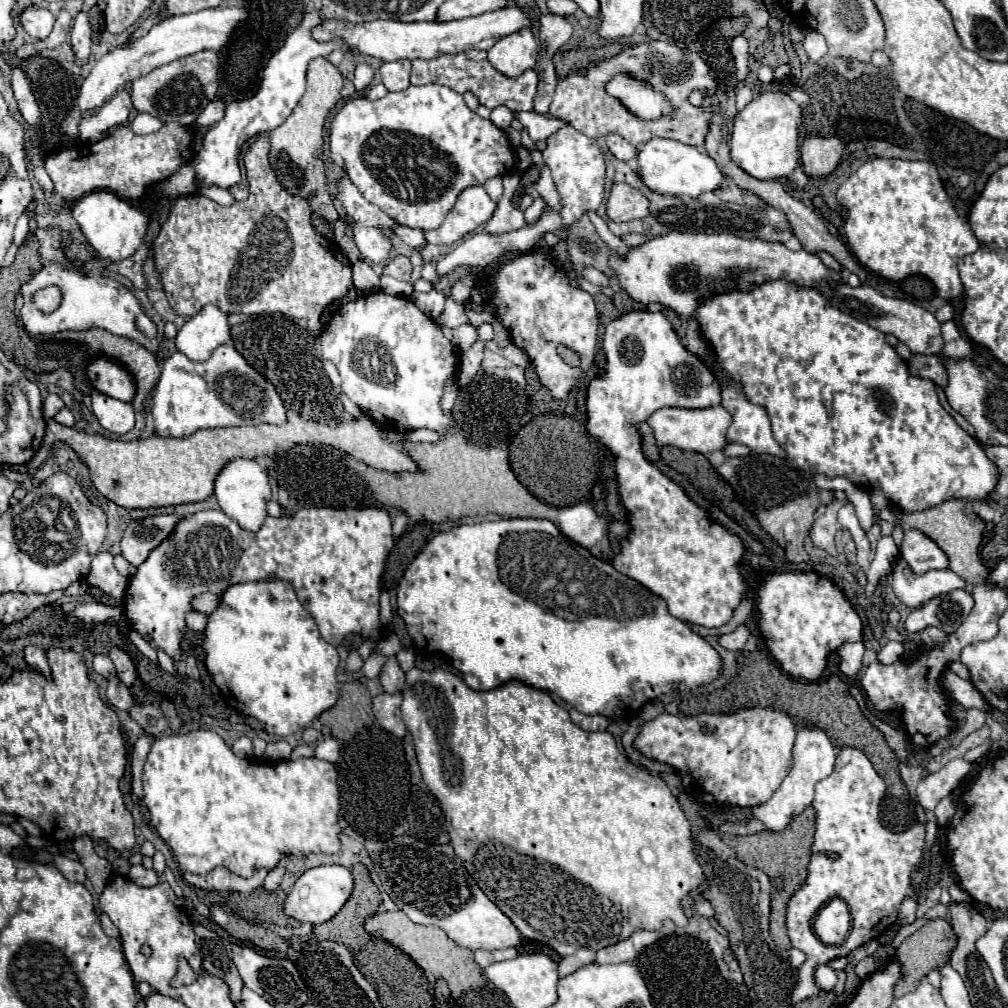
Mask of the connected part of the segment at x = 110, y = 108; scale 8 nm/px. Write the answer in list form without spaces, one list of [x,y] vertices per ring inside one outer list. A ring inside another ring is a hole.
[[[117,92],[111,100],[107,100],[99,110],[95,110],[89,120],[87,116],[81,120],[79,130],[81,130],[81,140],[83,142],[97,142],[103,138],[103,132],[107,132],[113,126],[121,126],[127,122],[131,112],[131,96],[129,92]]]

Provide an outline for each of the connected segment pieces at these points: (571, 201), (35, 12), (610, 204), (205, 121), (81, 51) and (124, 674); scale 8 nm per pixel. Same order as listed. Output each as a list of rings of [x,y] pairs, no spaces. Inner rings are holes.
[[[563,126],[547,138],[547,148],[543,150],[543,160],[551,168],[553,182],[561,194],[561,218],[565,226],[571,226],[587,210],[597,210],[603,200],[603,180],[605,180],[605,156],[597,140],[577,132],[573,126]]]
[[[33,4],[33,6],[27,6],[19,14],[19,24],[33,38],[47,38],[51,34],[53,24],[55,24],[55,16],[47,8]]]
[[[613,184],[607,200],[607,218],[613,222],[629,222],[649,214],[647,198],[629,184]]]
[[[213,100],[213,102],[209,102],[205,106],[203,114],[199,114],[199,118],[193,122],[193,126],[199,128],[199,130],[201,128],[209,128],[215,122],[219,122],[223,118],[223,114],[225,114],[225,102],[223,100]]]
[[[79,12],[75,16],[75,24],[71,28],[71,46],[77,58],[77,64],[85,64],[91,48],[91,22],[87,12]]]
[[[113,648],[113,650],[109,652],[109,658],[111,658],[113,664],[115,664],[117,678],[119,678],[125,686],[131,686],[133,680],[135,680],[135,666],[133,666],[131,658],[129,658],[123,650],[119,650],[119,648]]]

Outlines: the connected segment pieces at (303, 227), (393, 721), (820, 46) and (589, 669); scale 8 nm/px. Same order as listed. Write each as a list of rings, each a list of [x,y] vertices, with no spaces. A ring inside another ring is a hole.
[[[259,136],[243,154],[249,198],[233,202],[231,206],[215,204],[213,200],[189,194],[175,202],[167,222],[161,226],[159,236],[153,242],[155,270],[161,274],[165,294],[171,308],[181,316],[197,314],[205,304],[215,304],[225,314],[273,314],[281,312],[287,318],[305,318],[308,330],[319,343],[322,332],[320,324],[323,310],[343,298],[351,288],[351,264],[341,254],[339,246],[333,246],[325,238],[317,236],[311,226],[311,208],[303,198],[291,194],[269,166],[269,138]]]
[[[383,692],[373,698],[373,712],[377,722],[387,732],[393,732],[397,738],[403,738],[407,732],[405,722],[401,718],[401,700],[403,700],[403,692],[397,692],[397,694]]]
[[[807,30],[803,46],[805,46],[805,52],[807,52],[807,56],[809,56],[811,62],[819,62],[827,54],[825,38],[817,30]]]
[[[499,518],[487,520],[481,524],[463,524],[445,532],[435,534],[431,542],[417,554],[411,566],[405,570],[399,590],[397,590],[397,614],[403,618],[407,634],[411,636],[413,644],[421,652],[441,652],[451,658],[455,670],[463,674],[463,682],[471,686],[471,690],[495,690],[507,682],[523,682],[531,688],[551,692],[565,700],[567,704],[575,706],[583,714],[603,714],[609,718],[627,716],[631,718],[641,710],[641,706],[649,700],[655,700],[661,694],[671,692],[673,688],[697,688],[705,682],[711,682],[719,676],[721,658],[719,654],[697,634],[691,632],[689,624],[673,618],[665,602],[643,588],[639,582],[627,578],[625,574],[617,572],[609,562],[597,560],[589,554],[583,546],[571,542],[567,536],[559,532],[559,528],[549,520],[529,520],[529,518]]]

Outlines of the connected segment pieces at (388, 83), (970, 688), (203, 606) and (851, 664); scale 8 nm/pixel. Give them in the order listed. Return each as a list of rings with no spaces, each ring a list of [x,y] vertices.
[[[397,60],[397,62],[383,62],[381,64],[381,78],[389,92],[401,92],[409,86],[409,74],[411,74],[411,62],[409,60]]]
[[[947,670],[947,672],[943,674],[941,682],[943,682],[945,692],[947,692],[951,698],[955,698],[961,706],[965,706],[965,708],[981,708],[981,710],[985,710],[985,712],[989,710],[989,704],[987,704],[985,698],[979,694],[979,690],[977,690],[971,682],[959,678],[955,672]]]
[[[205,592],[205,594],[197,594],[191,598],[191,608],[195,612],[203,612],[203,614],[211,614],[219,604],[219,598],[211,592]]]
[[[843,642],[837,648],[839,656],[839,670],[847,676],[855,676],[861,670],[861,658],[863,658],[863,642]]]

